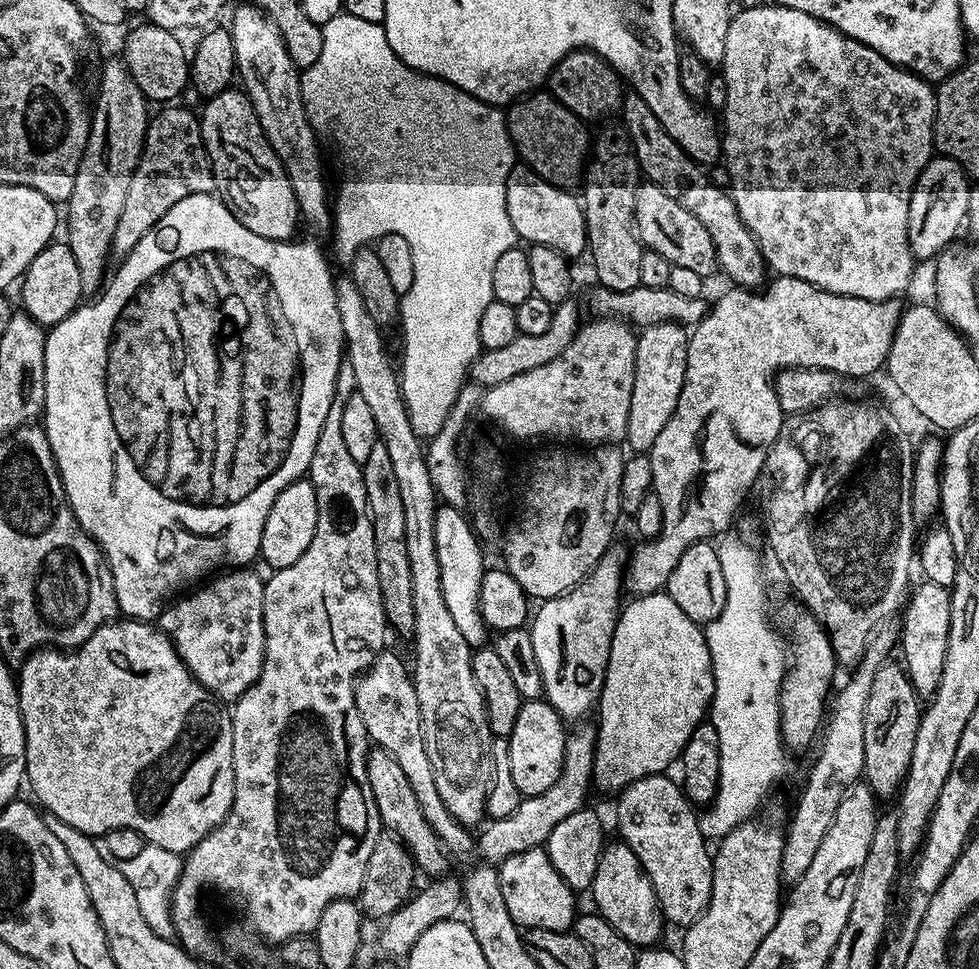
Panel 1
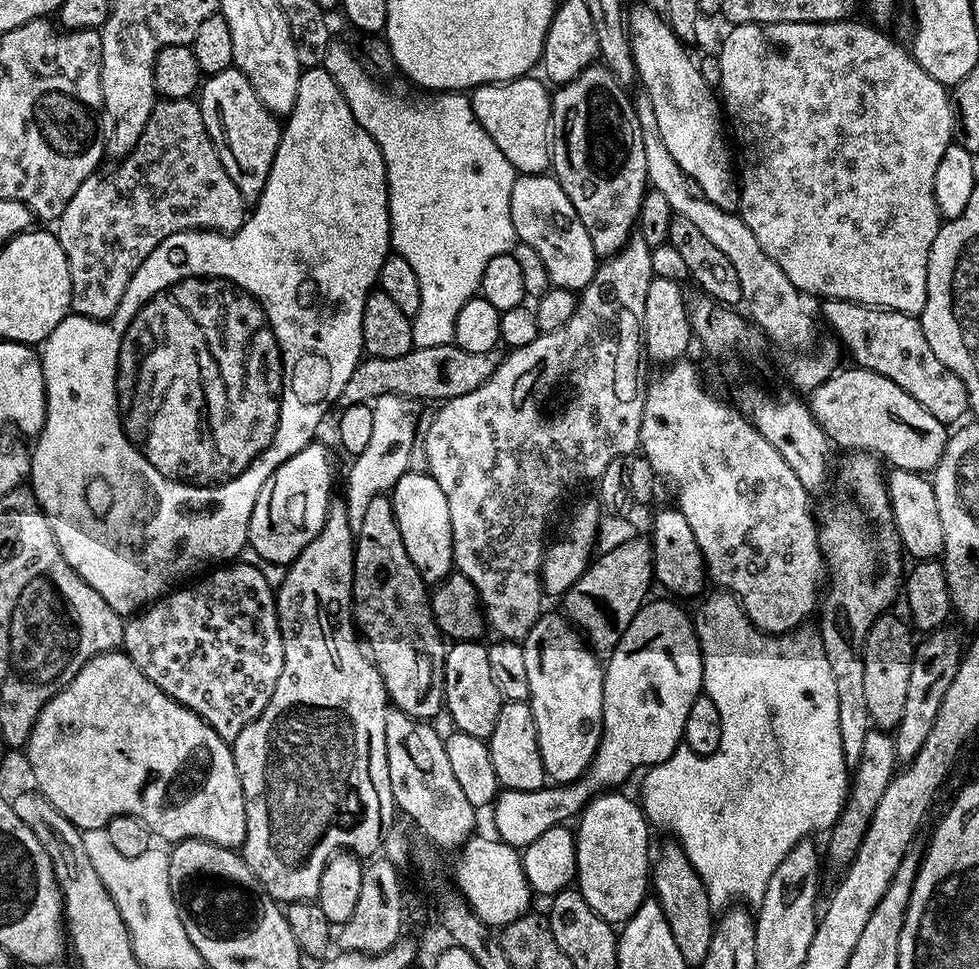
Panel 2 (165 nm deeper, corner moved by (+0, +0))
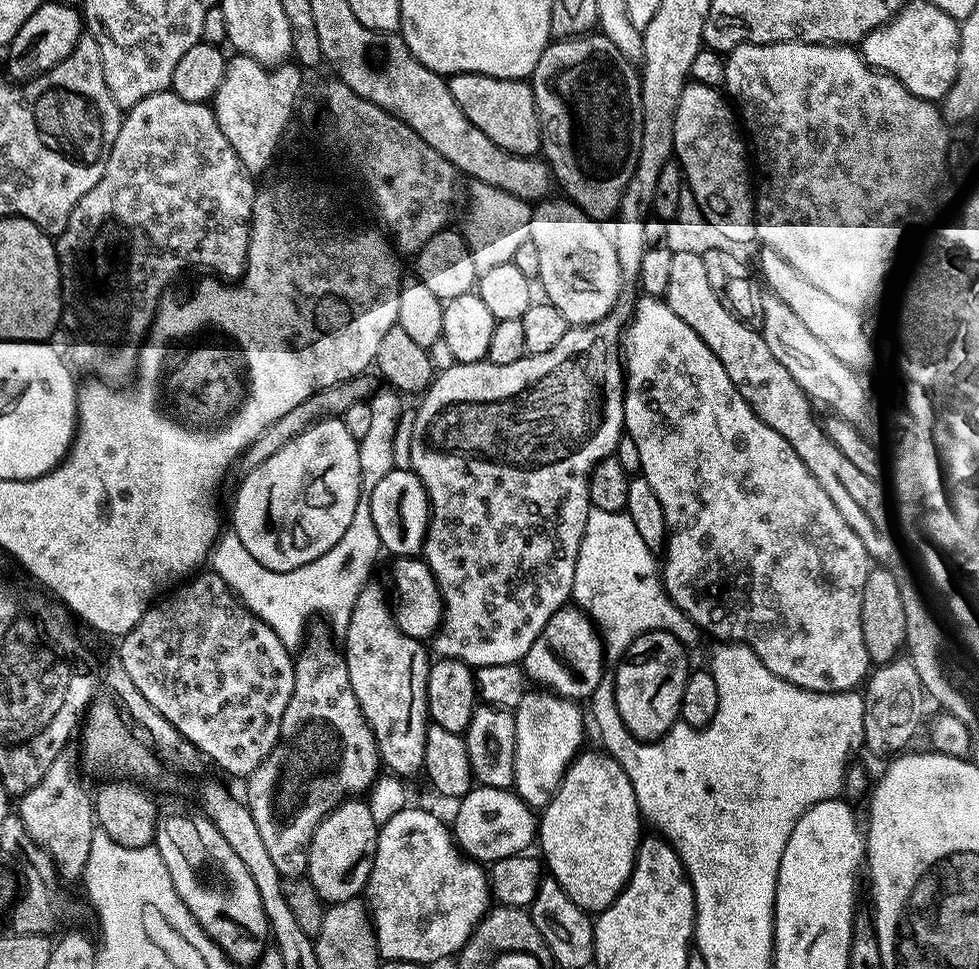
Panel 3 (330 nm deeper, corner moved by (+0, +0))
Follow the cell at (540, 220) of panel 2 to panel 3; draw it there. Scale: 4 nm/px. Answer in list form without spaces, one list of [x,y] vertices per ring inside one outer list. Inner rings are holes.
[[[545,198],[532,209],[528,239],[534,242],[538,249],[538,270],[540,271],[538,283],[544,287],[547,303],[552,304],[565,316],[569,325],[579,326],[593,324],[608,315],[617,307],[620,296],[620,283],[622,277],[618,266],[617,255],[614,254],[611,235],[606,231],[605,225],[599,220],[591,220],[580,208],[567,199],[552,200]]]

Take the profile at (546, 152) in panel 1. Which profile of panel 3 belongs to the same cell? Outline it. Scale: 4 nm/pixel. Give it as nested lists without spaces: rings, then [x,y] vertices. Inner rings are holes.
[[[459,72],[456,76],[447,77],[450,86],[450,94],[454,94],[454,102],[462,106],[462,114],[490,138],[502,150],[513,152],[519,156],[536,156],[541,151],[540,146],[540,123],[536,117],[536,103],[532,93],[531,83],[523,80],[499,80],[493,76],[483,76],[482,74],[470,74],[469,72]]]

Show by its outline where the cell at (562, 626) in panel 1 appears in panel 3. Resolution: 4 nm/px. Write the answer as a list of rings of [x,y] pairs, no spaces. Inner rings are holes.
[[[528,690],[525,691],[522,702],[518,702],[518,706],[514,710],[516,721],[514,722],[514,782],[512,788],[516,795],[522,798],[522,802],[526,802],[529,808],[533,810],[543,810],[549,802],[552,800],[552,795],[558,790],[558,786],[562,782],[562,778],[566,774],[568,767],[572,765],[573,760],[580,755],[582,749],[585,747],[584,744],[584,720],[586,724],[586,716],[580,713],[581,705],[574,700],[565,700],[563,696],[557,696],[555,692],[551,690]]]

